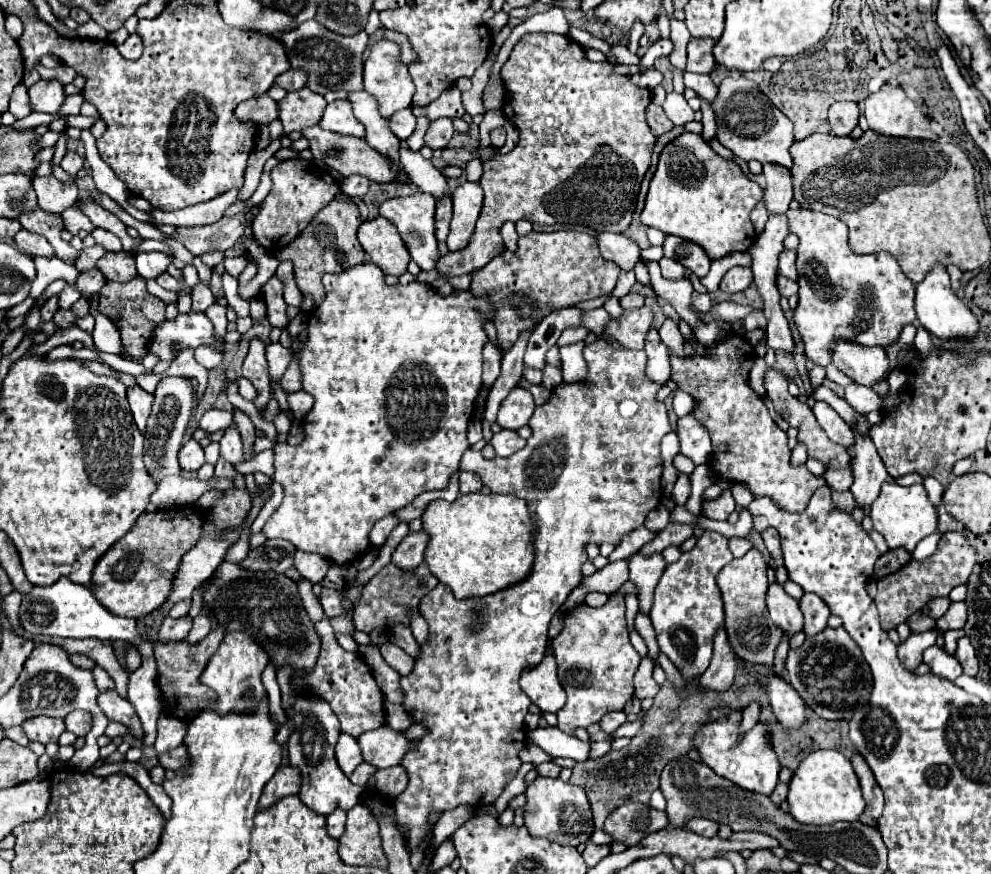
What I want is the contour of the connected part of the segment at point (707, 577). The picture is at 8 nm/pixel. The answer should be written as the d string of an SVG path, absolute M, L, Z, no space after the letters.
M703 532L691 552L681 554L675 564L665 568L661 582L653 594L653 606L649 618L653 622L657 642L661 652L669 656L669 660L691 678L695 674L703 674L709 666L713 652L713 632L717 626L723 626L723 598L717 588L717 572L733 560L733 554L727 548L727 538L717 532Z

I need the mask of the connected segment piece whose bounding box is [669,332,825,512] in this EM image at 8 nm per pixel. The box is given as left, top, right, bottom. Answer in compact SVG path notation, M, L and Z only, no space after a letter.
M735 332L705 346L703 356L697 354L697 344L699 340L693 334L683 344L685 356L671 352L671 380L697 402L691 414L709 430L713 442L709 468L713 476L729 484L743 484L753 496L769 496L785 512L805 510L809 498L825 480L813 476L805 466L793 468L789 464L791 450L787 446L787 434L773 422L763 398L749 384L749 370L757 360L755 348L745 336Z

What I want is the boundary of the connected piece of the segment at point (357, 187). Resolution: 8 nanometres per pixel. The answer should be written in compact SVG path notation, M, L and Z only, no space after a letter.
M349 176L349 178L343 178L339 188L347 196L359 196L361 198L369 190L369 180L365 176Z

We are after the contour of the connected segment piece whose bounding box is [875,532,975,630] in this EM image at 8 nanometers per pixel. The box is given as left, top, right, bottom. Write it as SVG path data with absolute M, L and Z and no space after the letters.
M945 532L941 536L941 542L929 558L917 562L907 562L901 570L883 576L877 580L877 596L875 606L881 616L881 626L885 630L897 628L901 622L905 622L913 612L919 612L927 600L935 596L943 596L943 590L953 590L959 584L965 584L971 570L975 566L975 550L969 546L969 542L959 532Z

